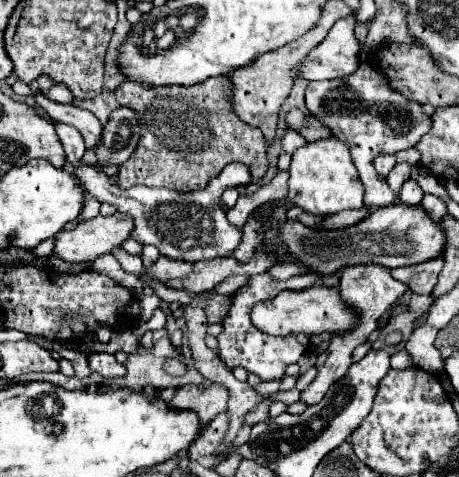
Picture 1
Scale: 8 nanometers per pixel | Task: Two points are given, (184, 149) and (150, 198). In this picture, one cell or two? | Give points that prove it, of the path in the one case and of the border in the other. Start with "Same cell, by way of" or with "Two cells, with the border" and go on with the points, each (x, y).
Two cells, with the border (115, 182), (122, 189), (129, 189), (133, 186), (165, 187), (174, 191), (189, 193), (205, 189), (205, 186), (212, 179)

